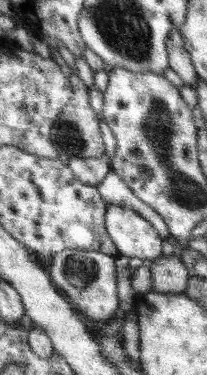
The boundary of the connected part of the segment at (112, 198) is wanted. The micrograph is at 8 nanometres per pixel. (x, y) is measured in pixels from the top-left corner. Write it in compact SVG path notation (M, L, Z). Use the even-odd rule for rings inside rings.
M111 171L104 178L104 181L95 187L108 205L122 206L134 210L144 217L163 239L170 236L168 225L164 222L164 218L160 217L160 214L157 214L148 204L141 202L140 198L137 198L132 193L132 189L120 179L118 174Z

